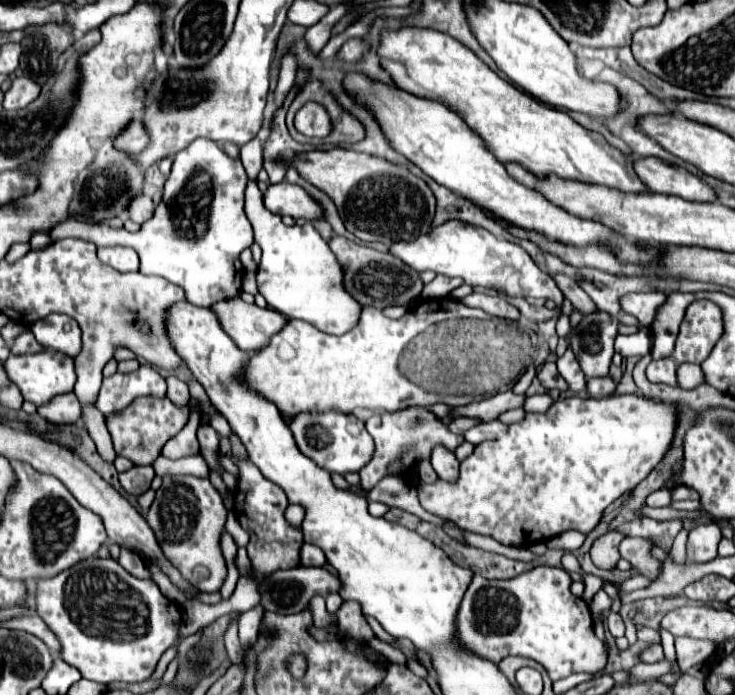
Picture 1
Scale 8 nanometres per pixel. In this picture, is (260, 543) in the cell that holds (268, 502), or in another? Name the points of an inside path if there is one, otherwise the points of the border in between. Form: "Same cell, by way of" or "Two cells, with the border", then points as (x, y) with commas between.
Same cell, by way of (267, 523)

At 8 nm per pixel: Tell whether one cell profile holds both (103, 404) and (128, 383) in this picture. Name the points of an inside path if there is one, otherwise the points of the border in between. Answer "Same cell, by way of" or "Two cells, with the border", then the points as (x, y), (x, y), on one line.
Same cell, by way of (115, 390)

